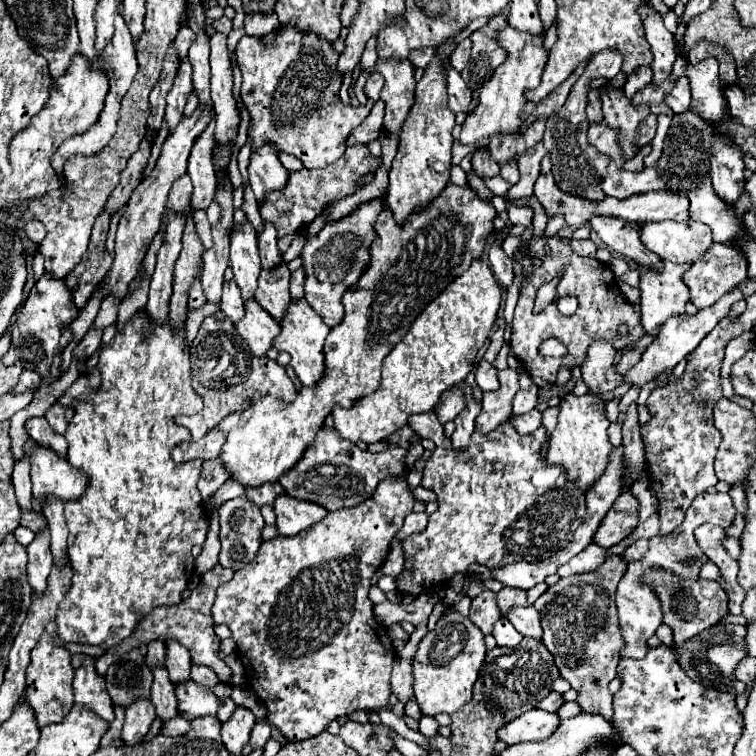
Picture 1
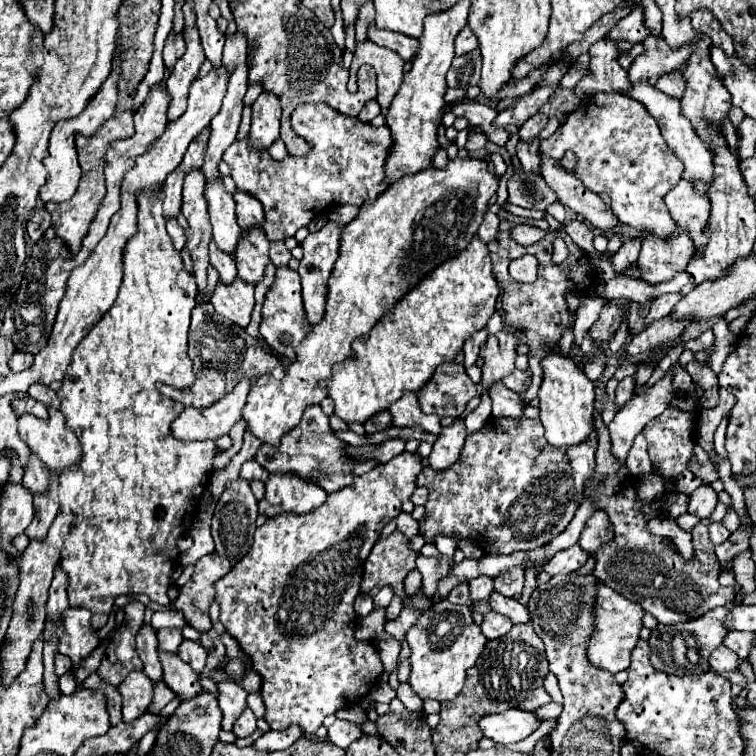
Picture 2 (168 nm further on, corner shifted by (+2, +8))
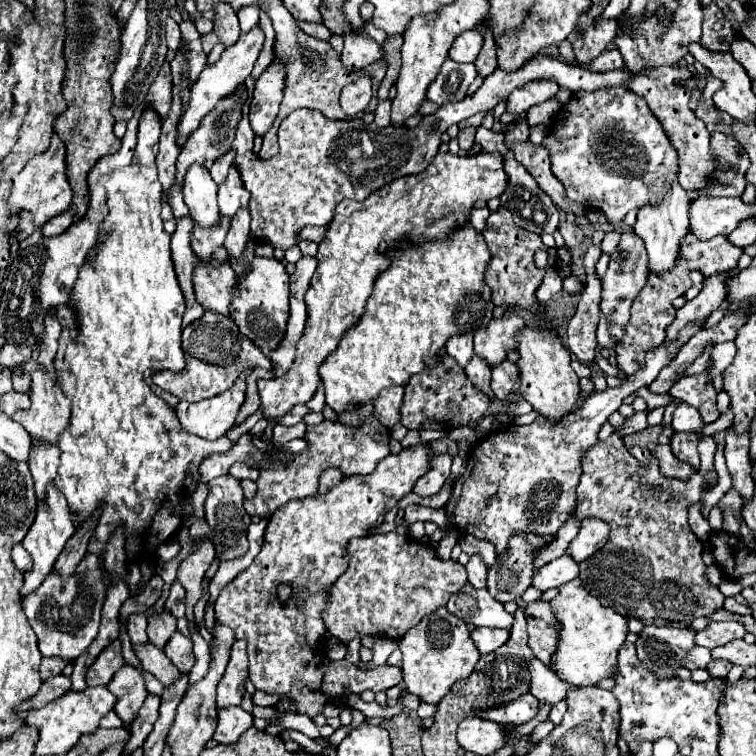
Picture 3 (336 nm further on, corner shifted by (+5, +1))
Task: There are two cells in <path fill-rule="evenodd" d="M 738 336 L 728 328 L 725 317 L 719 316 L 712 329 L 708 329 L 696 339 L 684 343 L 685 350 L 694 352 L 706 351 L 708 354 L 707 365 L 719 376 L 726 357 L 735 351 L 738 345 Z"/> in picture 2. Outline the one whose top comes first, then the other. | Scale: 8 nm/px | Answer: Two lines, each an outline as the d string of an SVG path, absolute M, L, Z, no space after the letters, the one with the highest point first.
M723 316L718 317L718 321L713 325L712 329L715 335L715 345L708 367L711 367L710 369L719 376L723 362L728 355L735 351L739 337L731 332L728 328L728 323Z
M708 329L705 332L701 333L701 335L698 338L683 342L685 350L692 351L693 353L703 350L706 351L708 354L706 363L707 365L709 365L711 355L714 352L714 345L715 345L714 337L715 335L713 329Z

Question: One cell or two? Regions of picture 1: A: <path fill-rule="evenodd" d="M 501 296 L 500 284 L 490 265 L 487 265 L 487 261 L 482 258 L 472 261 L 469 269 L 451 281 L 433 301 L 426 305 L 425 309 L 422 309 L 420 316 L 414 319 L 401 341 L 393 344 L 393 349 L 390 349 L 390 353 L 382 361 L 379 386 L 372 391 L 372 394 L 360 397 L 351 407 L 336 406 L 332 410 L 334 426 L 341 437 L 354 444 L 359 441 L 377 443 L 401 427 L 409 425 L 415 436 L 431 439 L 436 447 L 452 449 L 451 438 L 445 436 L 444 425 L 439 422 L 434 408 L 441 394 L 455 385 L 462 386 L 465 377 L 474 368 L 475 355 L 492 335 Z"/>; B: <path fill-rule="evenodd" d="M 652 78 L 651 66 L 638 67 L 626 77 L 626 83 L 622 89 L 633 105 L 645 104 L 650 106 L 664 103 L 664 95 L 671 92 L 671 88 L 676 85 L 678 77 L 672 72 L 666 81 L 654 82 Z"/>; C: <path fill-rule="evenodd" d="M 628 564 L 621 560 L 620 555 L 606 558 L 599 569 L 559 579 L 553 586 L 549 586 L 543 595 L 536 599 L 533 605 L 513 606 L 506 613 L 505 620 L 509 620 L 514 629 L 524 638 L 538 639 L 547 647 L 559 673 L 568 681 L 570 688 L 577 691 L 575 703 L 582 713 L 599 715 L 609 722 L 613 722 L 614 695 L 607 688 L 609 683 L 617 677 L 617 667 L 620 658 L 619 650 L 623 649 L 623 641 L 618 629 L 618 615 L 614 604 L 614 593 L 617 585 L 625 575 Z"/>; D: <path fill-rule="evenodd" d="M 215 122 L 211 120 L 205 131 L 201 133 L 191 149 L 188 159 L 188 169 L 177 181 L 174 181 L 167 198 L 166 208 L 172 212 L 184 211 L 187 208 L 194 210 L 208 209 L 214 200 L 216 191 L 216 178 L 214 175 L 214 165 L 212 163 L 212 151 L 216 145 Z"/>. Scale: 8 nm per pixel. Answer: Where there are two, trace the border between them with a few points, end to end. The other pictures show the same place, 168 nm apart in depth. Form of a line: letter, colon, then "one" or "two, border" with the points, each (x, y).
A: two, border (433, 411), (413, 413), (406, 420), (408, 424)
B: two, border (651, 81), (640, 88), (631, 98)
C: two, border (532, 606), (536, 609), (540, 618), (540, 640)
D: two, border (186, 173), (192, 185), (190, 207)

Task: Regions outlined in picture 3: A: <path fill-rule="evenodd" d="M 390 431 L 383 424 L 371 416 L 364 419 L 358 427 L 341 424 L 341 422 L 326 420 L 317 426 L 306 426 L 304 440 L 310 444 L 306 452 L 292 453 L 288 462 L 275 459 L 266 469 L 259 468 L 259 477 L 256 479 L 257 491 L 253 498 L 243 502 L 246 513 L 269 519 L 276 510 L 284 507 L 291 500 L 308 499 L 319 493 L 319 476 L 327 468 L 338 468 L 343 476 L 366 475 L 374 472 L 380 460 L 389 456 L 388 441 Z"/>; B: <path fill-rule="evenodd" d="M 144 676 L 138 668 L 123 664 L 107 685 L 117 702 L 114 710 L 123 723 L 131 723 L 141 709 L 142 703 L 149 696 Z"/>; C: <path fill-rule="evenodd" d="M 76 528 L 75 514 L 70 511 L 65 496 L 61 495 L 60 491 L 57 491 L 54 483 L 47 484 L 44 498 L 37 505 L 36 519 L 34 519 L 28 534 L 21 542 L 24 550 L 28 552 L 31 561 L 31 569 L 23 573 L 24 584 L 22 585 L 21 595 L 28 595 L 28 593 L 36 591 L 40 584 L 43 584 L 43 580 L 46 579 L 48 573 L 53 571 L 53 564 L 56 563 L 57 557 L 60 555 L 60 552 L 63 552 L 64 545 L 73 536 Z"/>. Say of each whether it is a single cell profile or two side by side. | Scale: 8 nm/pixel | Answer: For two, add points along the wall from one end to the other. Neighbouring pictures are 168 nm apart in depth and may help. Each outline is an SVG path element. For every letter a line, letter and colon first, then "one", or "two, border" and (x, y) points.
A: one
B: one
C: one

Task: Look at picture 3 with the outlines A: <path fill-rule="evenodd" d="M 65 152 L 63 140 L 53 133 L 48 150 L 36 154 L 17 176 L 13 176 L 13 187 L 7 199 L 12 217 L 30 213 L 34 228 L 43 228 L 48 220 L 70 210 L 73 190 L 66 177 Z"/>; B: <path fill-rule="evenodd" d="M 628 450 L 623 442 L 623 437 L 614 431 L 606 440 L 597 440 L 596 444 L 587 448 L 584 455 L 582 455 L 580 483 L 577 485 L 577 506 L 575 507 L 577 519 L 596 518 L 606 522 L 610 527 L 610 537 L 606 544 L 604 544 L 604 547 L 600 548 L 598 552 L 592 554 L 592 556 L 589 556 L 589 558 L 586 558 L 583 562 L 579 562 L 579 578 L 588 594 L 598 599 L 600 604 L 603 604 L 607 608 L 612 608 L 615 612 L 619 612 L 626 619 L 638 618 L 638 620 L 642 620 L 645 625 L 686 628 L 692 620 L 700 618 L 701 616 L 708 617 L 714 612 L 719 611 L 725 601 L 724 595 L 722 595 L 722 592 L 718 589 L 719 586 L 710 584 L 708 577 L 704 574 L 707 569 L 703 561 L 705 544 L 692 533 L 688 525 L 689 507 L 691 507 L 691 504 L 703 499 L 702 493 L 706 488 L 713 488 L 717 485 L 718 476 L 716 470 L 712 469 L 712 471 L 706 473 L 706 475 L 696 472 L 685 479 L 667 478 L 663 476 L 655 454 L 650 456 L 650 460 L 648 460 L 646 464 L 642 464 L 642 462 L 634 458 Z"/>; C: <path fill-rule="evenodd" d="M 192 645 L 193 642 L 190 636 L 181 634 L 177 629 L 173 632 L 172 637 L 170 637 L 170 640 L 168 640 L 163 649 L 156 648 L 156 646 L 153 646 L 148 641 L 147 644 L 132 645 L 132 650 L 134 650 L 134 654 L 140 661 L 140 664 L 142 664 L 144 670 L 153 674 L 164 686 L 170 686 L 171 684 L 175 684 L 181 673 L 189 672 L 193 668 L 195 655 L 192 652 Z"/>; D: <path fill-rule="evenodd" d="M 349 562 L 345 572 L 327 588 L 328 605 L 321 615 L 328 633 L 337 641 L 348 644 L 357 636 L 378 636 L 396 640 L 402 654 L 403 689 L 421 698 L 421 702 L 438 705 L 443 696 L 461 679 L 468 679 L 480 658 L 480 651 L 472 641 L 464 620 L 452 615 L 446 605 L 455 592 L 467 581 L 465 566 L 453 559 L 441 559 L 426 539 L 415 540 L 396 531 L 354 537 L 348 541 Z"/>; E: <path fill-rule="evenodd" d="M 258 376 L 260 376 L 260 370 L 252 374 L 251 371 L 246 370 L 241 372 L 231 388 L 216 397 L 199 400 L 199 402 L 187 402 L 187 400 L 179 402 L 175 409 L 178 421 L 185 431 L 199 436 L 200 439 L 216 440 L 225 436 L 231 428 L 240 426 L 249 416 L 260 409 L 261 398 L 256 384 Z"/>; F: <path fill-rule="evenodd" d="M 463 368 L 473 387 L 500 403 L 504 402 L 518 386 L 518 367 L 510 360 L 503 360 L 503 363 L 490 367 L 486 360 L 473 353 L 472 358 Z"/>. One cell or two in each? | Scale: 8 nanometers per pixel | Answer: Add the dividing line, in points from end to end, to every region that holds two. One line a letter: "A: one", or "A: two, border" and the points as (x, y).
A: one
B: one
C: two, border (163, 649), (165, 655), (180, 673)
D: two, border (445, 607), (440, 607), (425, 615), (396, 640)
E: two, border (250, 374), (245, 378), (245, 394), (243, 402), (235, 415), (233, 426)
F: two, border (492, 367), (490, 370), (490, 386), (494, 399)

